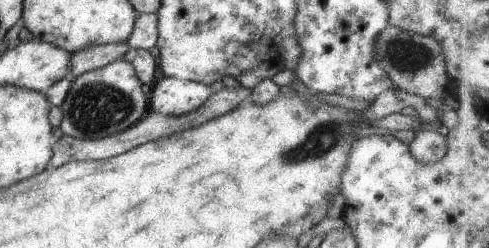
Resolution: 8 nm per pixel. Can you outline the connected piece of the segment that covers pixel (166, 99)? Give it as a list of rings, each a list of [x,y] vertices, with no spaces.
[[[161,77],[151,90],[149,106],[162,115],[179,116],[201,106],[209,98],[209,87],[197,81]]]

